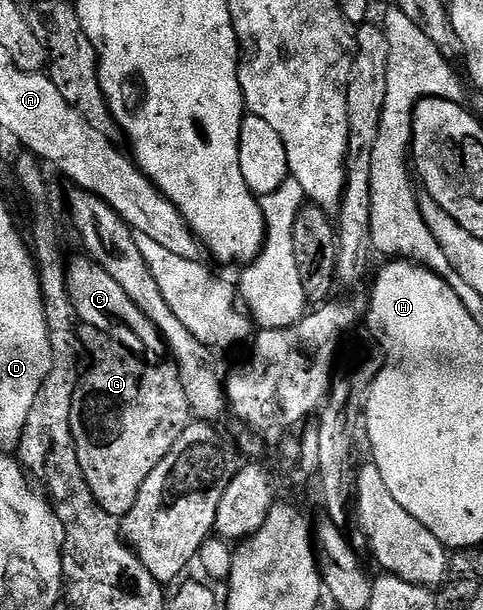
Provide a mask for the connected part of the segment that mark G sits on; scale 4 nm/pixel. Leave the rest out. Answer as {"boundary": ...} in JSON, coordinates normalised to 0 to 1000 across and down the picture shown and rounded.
{"boundary":[[[222,559],[213,572],[190,575],[188,600],[182,605],[178,600],[159,641],[151,641],[143,693],[159,739],[159,759],[168,759],[176,792],[184,792],[184,805],[193,805],[201,825],[209,825],[215,838],[240,851],[253,851],[271,836],[275,825],[284,825],[284,811],[300,785],[308,785],[317,766],[352,751],[358,726],[366,726],[375,707],[383,707],[383,700],[400,690],[369,603],[354,595],[313,597],[321,598],[302,598],[292,587],[277,585],[251,561]]]}

